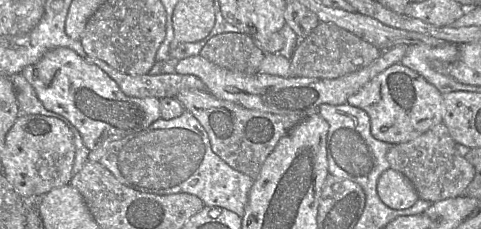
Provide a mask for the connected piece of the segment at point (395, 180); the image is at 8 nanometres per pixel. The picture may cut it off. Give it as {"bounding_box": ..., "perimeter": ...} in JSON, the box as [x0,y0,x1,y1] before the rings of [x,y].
{"bounding_box":[377,168,419,210],"perimeter":[[[391,168],[380,175],[377,193],[386,206],[395,210],[408,209],[419,199],[413,184],[402,173]]]}

